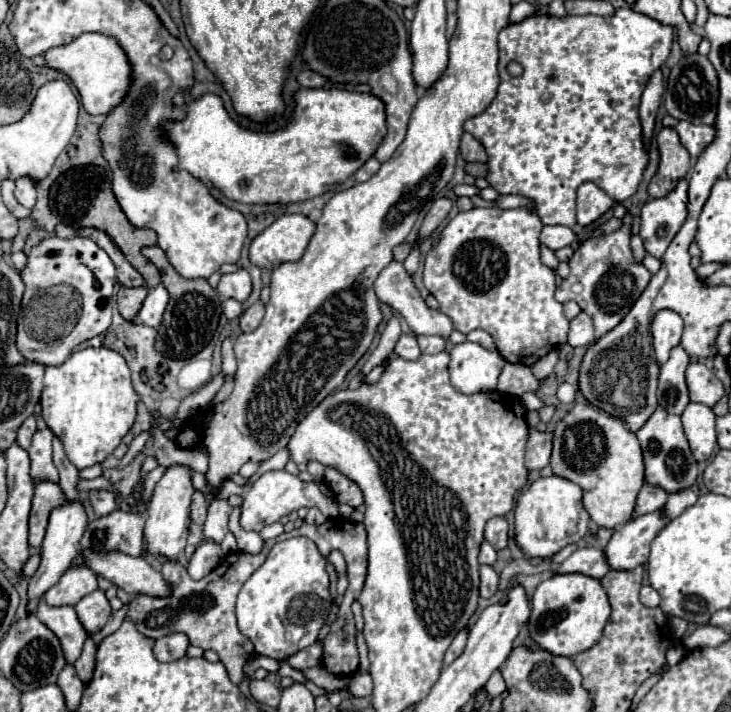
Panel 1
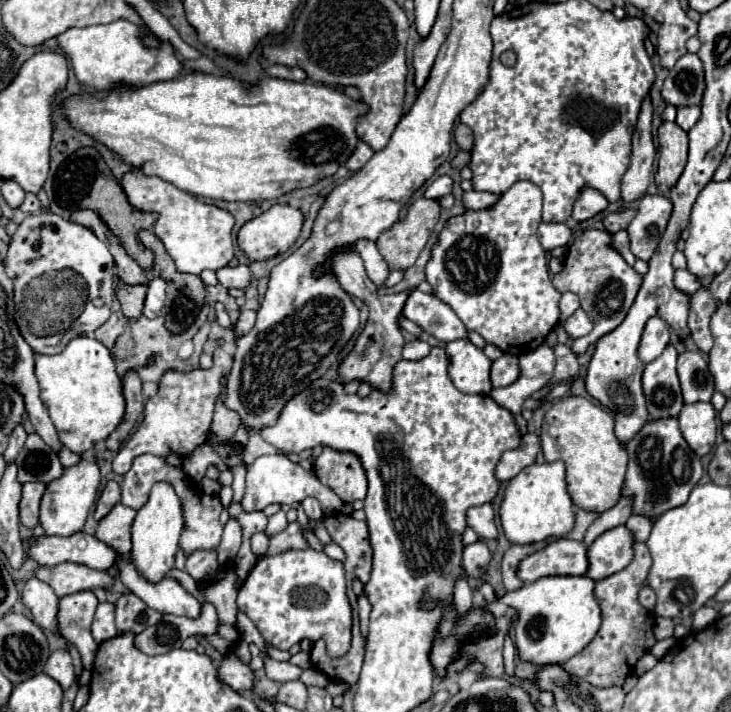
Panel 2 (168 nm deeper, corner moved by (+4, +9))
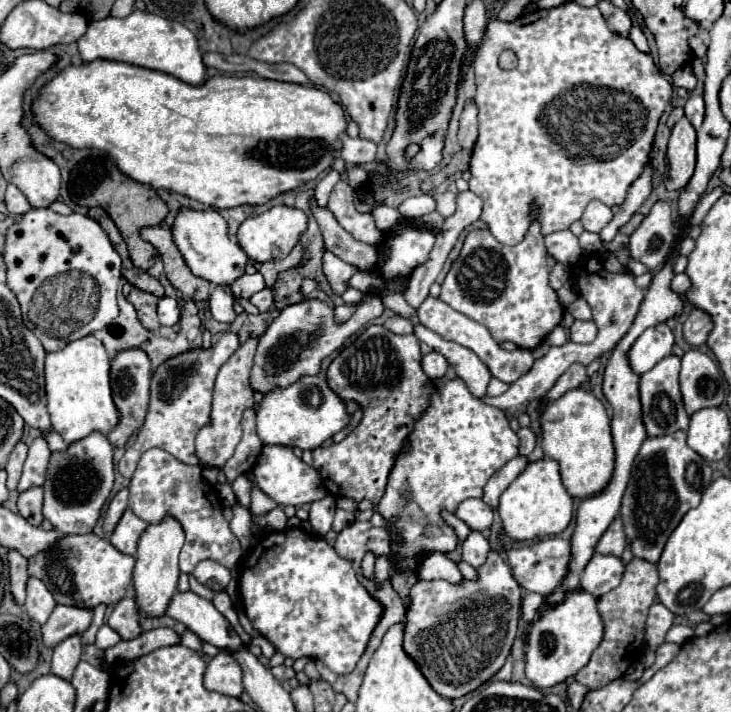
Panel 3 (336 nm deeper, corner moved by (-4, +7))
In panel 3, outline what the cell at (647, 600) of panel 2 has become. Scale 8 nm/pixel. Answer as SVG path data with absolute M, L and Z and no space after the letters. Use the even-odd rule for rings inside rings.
M657 601L651 605L649 617L647 617L647 631L645 631L645 641L649 649L655 651L665 641L665 633L673 625L673 619L675 615L663 603Z

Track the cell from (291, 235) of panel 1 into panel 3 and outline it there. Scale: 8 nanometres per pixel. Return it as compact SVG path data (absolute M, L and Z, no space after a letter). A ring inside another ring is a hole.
M285 205L271 207L263 215L245 219L237 231L237 239L241 249L257 263L273 261L273 259L283 259L291 253L291 249L297 245L299 235L307 229L307 215L301 209L291 209Z

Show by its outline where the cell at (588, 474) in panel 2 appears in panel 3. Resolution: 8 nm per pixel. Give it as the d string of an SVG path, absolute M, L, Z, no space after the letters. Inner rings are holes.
M571 389L557 401L541 405L543 453L561 465L561 481L571 497L589 499L599 495L611 481L615 469L615 447L611 435L611 421L605 405L587 389Z

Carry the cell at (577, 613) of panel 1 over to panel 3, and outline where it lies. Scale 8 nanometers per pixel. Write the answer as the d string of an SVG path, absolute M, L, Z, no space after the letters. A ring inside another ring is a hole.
M577 587L573 591L567 591L561 603L541 605L527 633L525 671L529 681L539 689L547 689L573 677L581 667L587 665L601 639L603 621L597 611L597 599L585 589Z

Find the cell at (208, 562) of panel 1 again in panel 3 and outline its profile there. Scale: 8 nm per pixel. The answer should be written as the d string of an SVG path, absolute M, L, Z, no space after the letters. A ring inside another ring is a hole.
M205 559L201 563L197 563L195 571L193 571L195 579L207 587L211 587L213 591L221 591L221 589L227 589L227 583L231 579L229 575L229 569L211 561L211 559Z

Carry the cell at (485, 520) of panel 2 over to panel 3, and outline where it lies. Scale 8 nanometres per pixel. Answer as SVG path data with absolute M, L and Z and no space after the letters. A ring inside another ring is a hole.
M465 499L455 515L463 519L473 531L485 531L493 525L493 509L483 499Z

